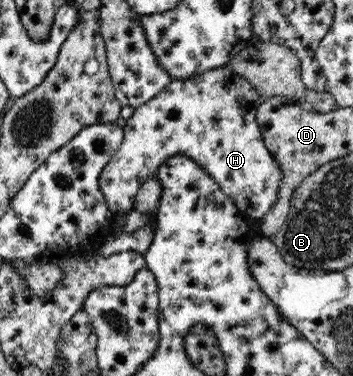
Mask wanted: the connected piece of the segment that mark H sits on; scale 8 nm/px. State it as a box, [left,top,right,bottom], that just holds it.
[100,64,284,220]

